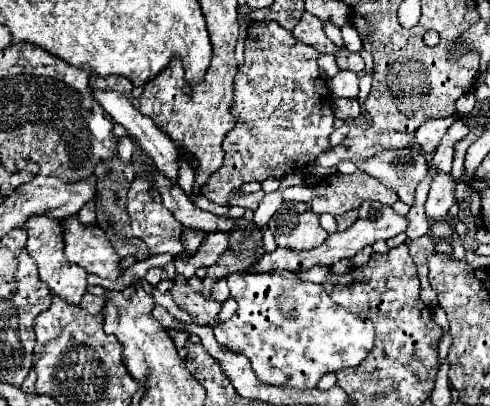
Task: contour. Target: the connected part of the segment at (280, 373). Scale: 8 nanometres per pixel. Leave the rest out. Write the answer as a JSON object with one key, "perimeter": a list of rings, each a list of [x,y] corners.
{"perimeter":[[[232,273],[226,277],[230,295],[236,299],[236,313],[214,327],[216,341],[230,351],[246,355],[256,377],[266,385],[290,385],[294,389],[312,389],[324,373],[356,367],[374,345],[374,327],[368,319],[354,315],[334,303],[326,289],[310,281],[290,281],[276,273]]]}

